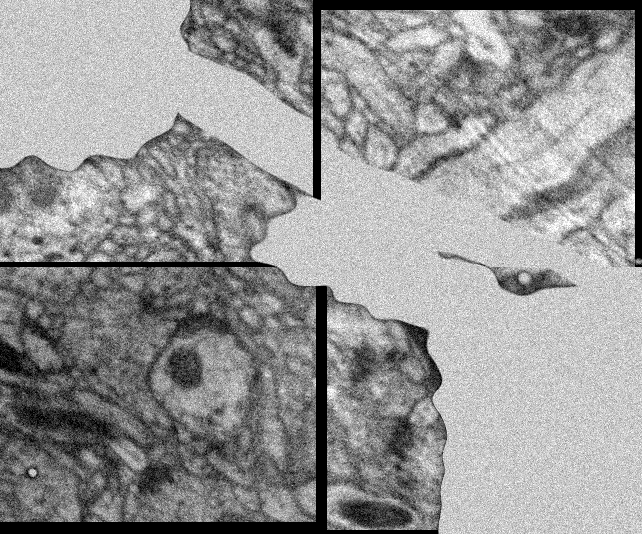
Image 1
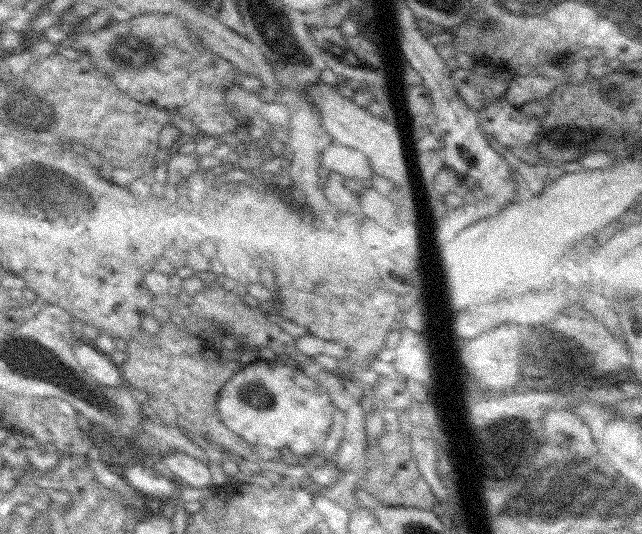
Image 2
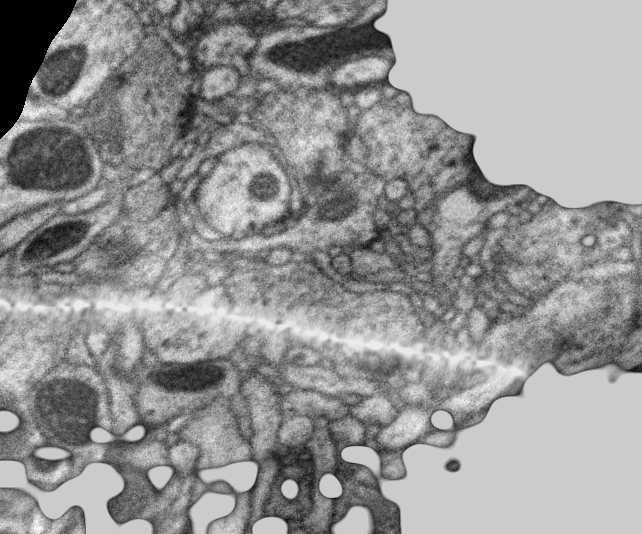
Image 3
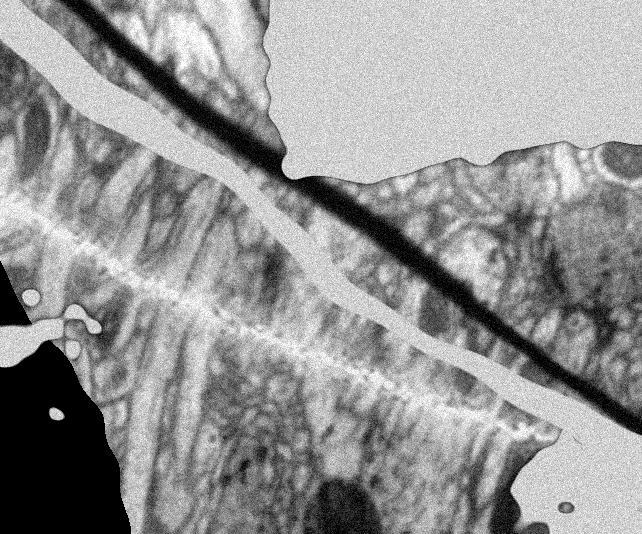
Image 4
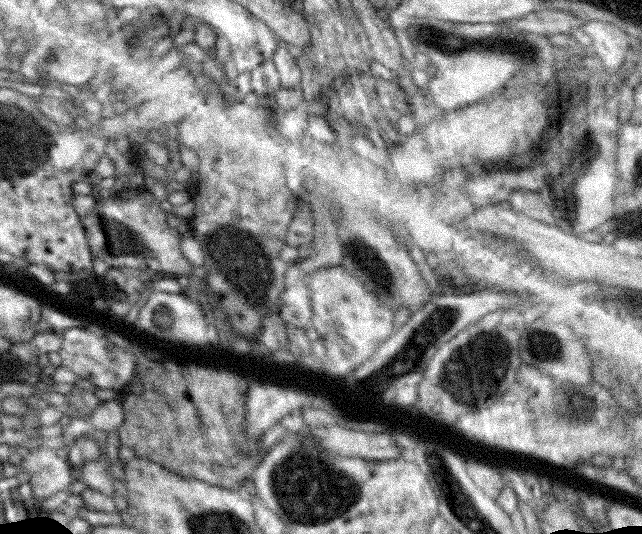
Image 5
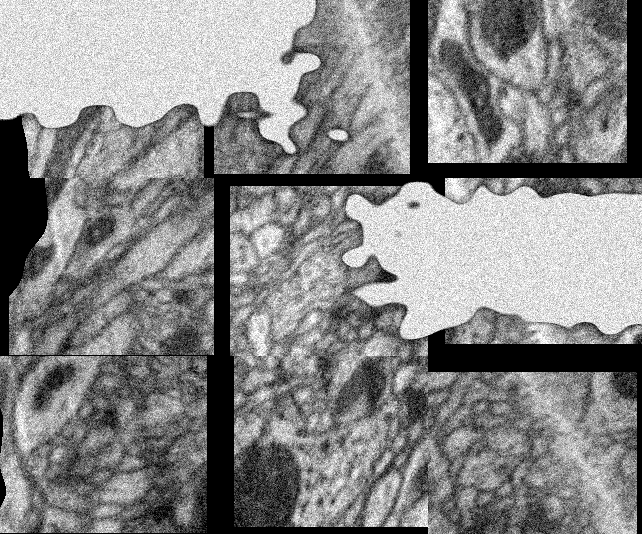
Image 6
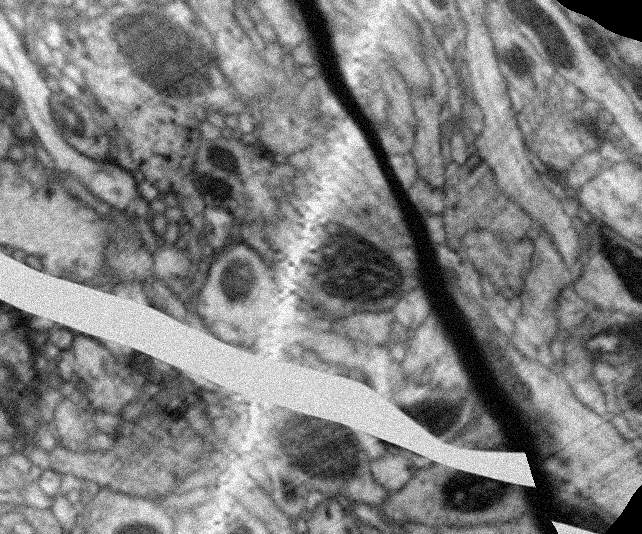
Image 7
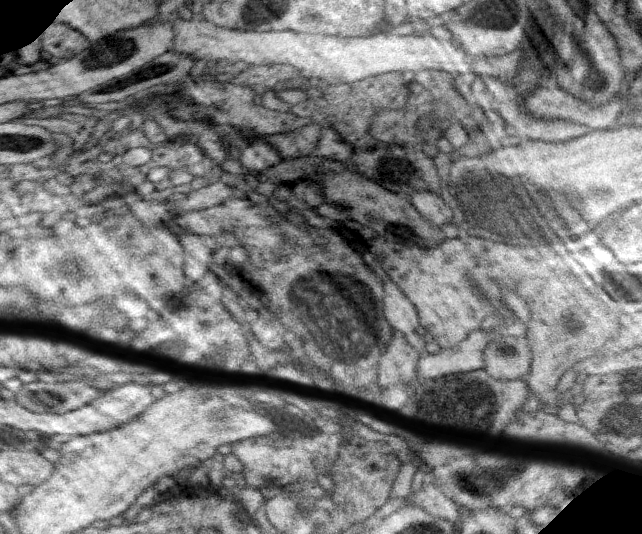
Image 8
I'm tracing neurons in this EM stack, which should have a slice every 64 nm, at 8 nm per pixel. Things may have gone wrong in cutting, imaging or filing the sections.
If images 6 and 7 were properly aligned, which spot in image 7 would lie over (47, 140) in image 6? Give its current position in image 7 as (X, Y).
(543, 2)

